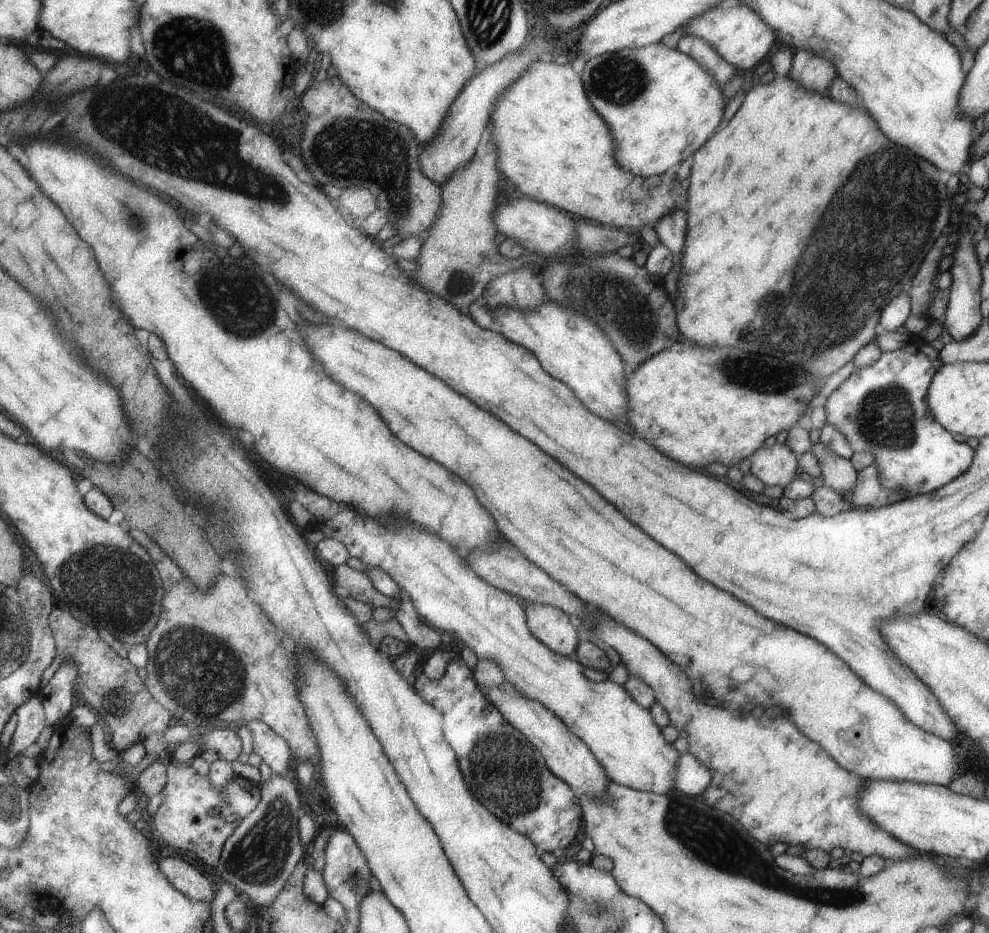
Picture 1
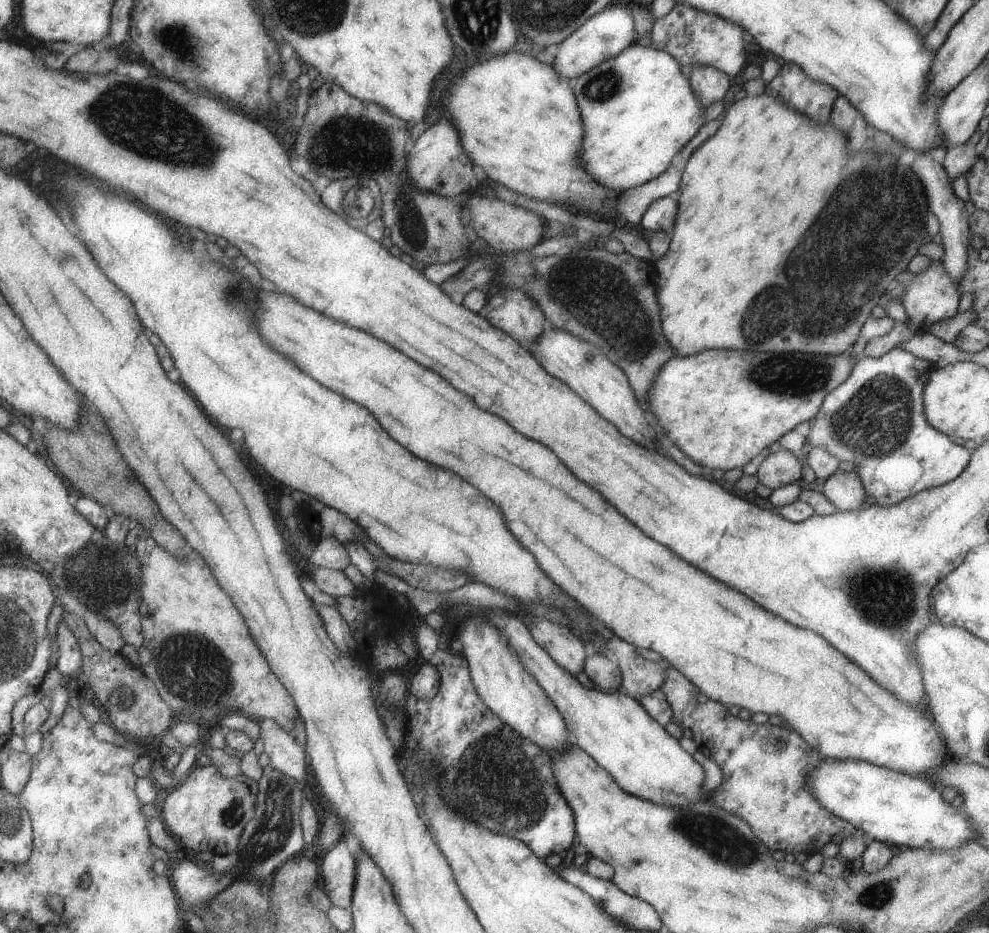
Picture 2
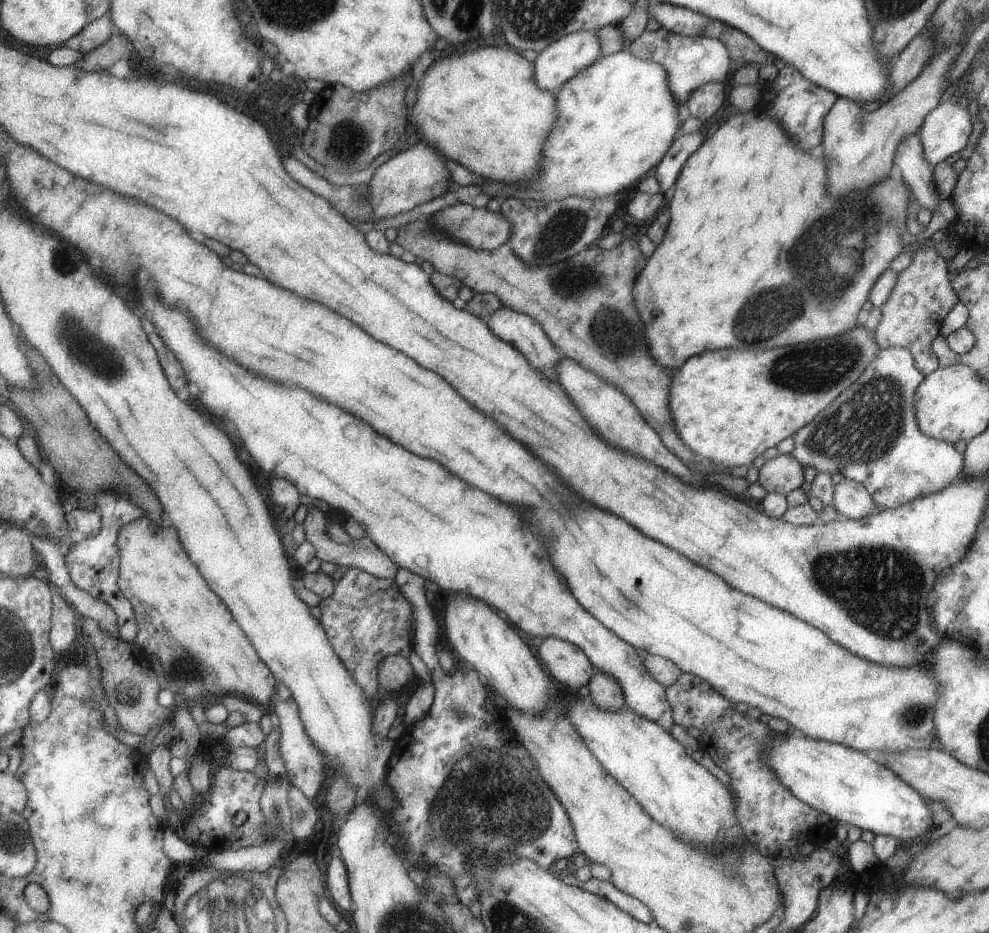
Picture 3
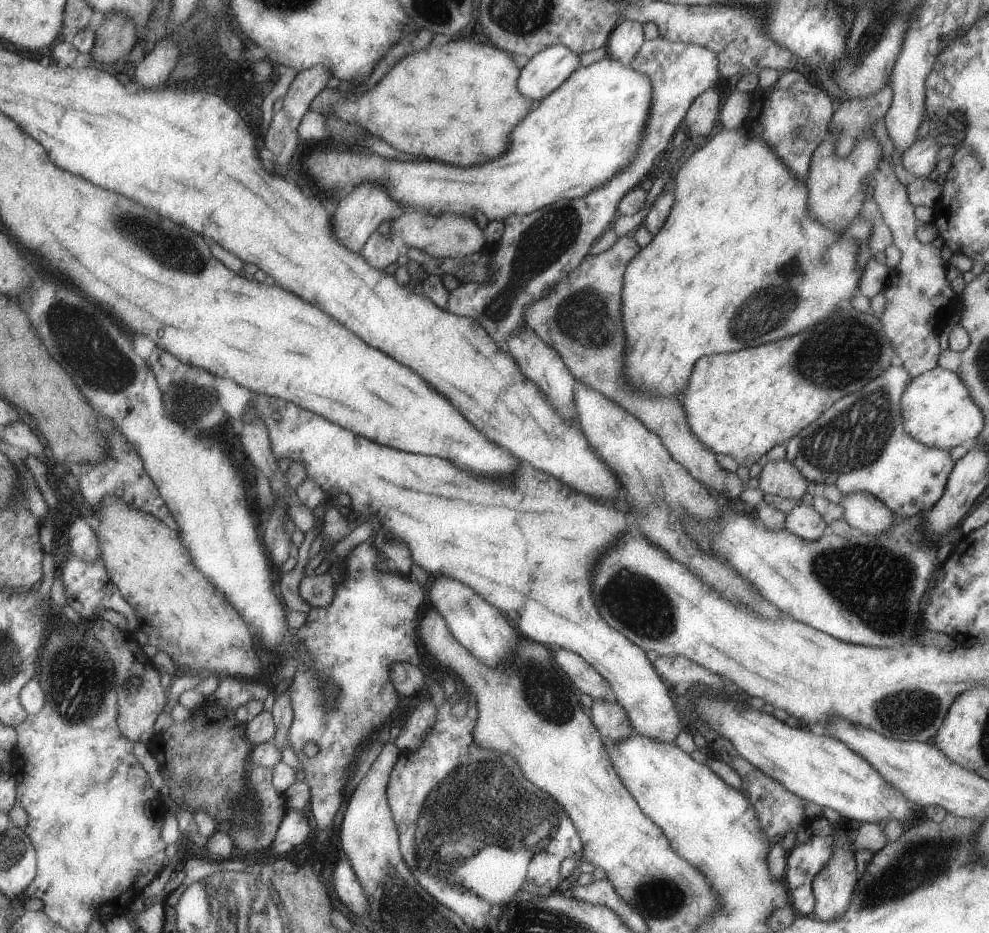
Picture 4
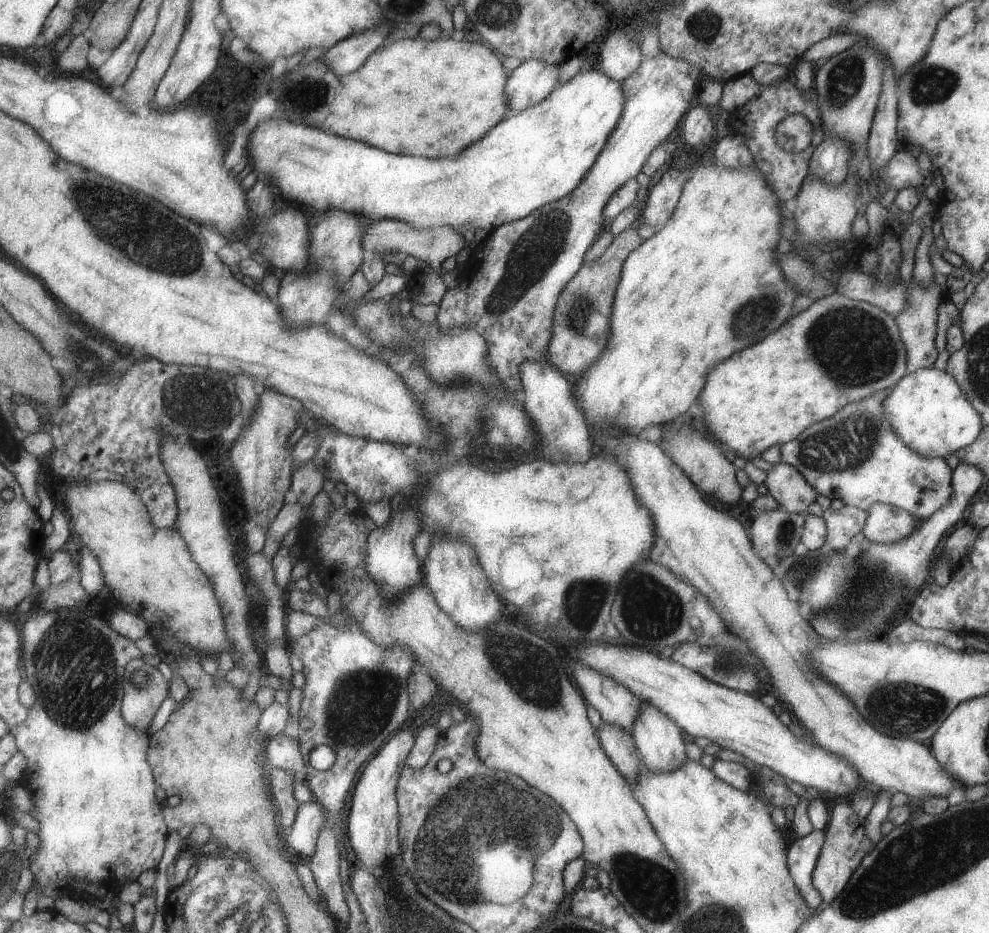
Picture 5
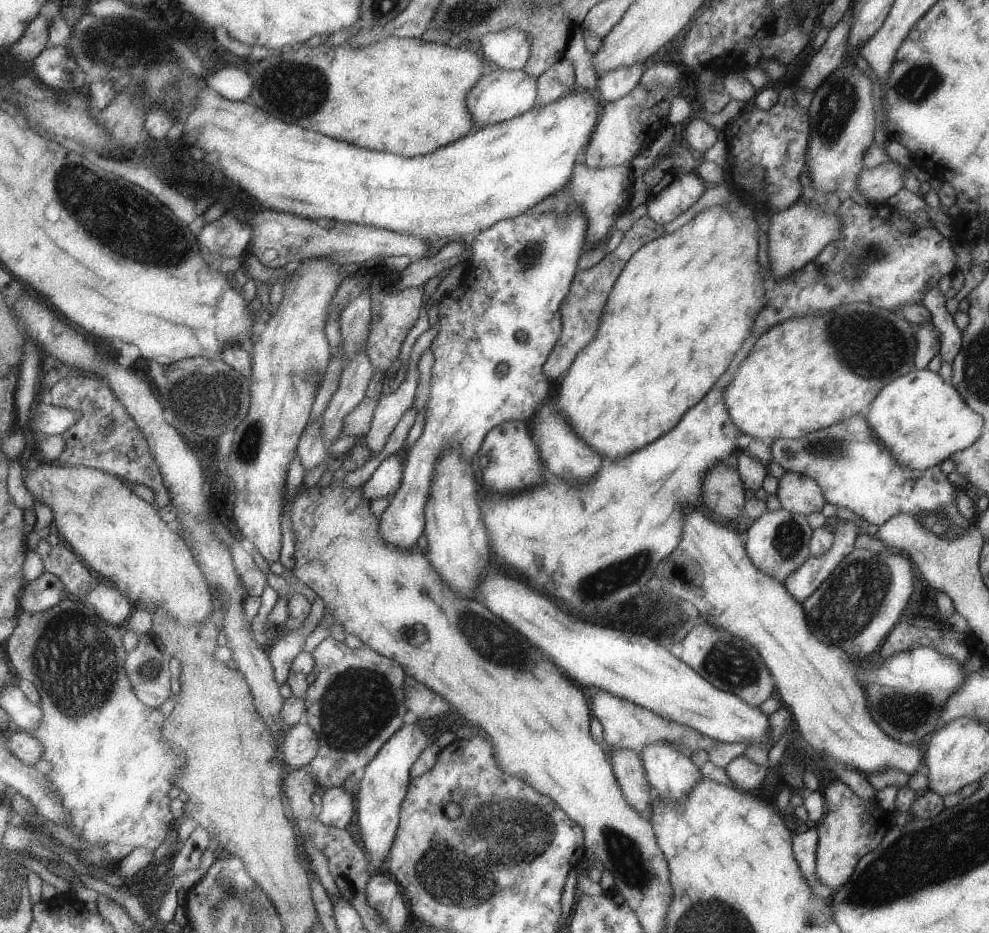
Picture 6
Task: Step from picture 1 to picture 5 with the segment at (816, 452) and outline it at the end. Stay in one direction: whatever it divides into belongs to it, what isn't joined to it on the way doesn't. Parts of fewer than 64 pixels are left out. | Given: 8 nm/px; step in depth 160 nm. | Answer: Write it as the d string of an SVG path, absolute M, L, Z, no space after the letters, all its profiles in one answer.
M872 504L867 510L862 533L874 543L898 543L917 528L918 521L902 508Z

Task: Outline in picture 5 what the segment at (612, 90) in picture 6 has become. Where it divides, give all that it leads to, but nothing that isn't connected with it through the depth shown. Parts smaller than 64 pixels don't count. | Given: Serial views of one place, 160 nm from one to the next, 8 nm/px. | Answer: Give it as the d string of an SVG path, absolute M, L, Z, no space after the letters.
M622 27L610 29L605 34L604 48L599 50L596 66L611 80L620 83L640 67L643 56Z

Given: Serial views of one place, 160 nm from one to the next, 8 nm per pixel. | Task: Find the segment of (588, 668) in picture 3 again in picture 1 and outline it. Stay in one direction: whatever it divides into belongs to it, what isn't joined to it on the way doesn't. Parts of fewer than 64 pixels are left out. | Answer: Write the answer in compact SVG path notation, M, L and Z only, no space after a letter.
M524 603L523 606L529 632L549 650L573 658L579 641L573 619L549 605Z

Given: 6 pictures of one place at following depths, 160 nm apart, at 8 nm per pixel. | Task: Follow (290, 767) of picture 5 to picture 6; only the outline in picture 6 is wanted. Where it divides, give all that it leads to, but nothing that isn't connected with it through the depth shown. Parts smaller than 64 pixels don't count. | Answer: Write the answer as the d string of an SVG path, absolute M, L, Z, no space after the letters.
M304 721L287 729L279 752L283 763L301 769L309 768L319 749L317 733L309 723Z

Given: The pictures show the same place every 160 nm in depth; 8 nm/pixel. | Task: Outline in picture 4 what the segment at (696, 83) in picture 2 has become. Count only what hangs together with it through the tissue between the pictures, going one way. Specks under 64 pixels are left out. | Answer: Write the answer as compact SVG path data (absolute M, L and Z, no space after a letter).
M707 89L693 99L684 116L685 126L693 136L707 136L718 122L719 96Z

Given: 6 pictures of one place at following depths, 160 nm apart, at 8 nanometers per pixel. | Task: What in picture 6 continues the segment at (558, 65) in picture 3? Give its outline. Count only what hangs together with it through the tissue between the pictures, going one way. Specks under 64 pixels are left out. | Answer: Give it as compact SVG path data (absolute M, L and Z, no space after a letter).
M499 68L481 76L480 82L468 92L465 105L476 118L475 129L481 129L483 126L504 122L524 114L534 106L536 96L537 78L529 76L523 70L505 71Z

